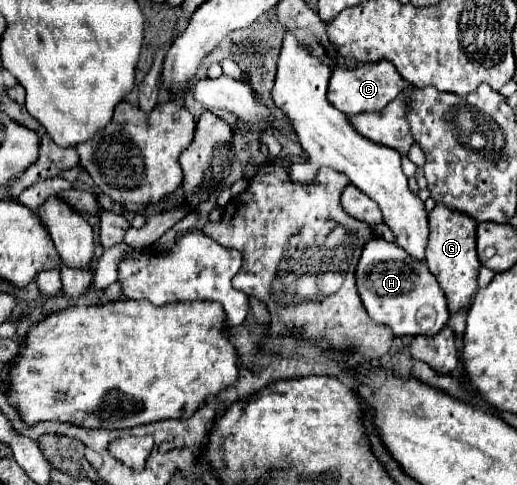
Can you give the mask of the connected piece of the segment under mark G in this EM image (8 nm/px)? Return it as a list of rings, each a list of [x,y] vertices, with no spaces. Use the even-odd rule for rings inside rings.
[[[437,205],[429,213],[429,245],[427,245],[427,257],[429,257],[429,271],[435,275],[439,287],[445,293],[449,313],[455,315],[463,309],[469,309],[479,285],[477,285],[477,273],[479,273],[479,259],[475,251],[475,227],[477,221],[469,219],[467,215],[461,215],[457,211],[451,211],[443,205]]]

